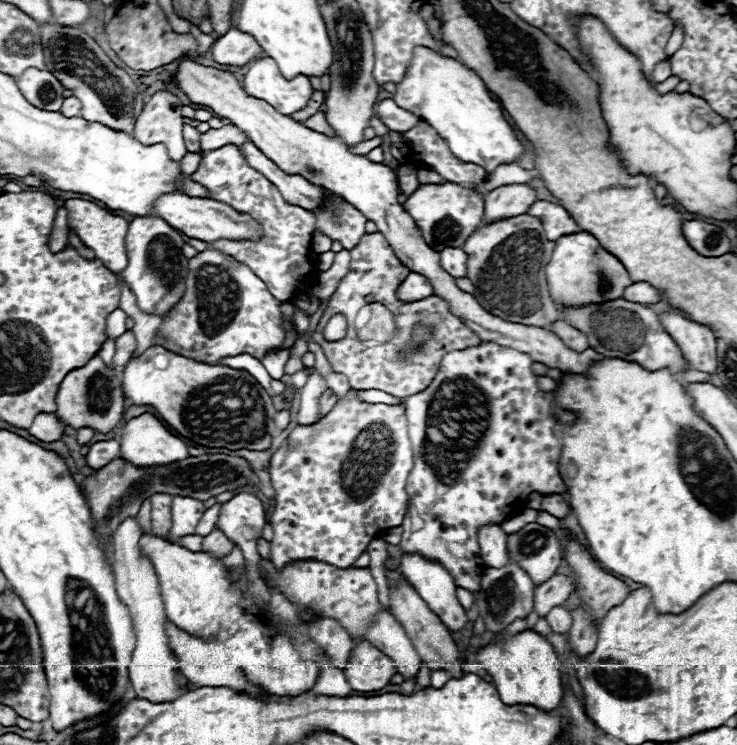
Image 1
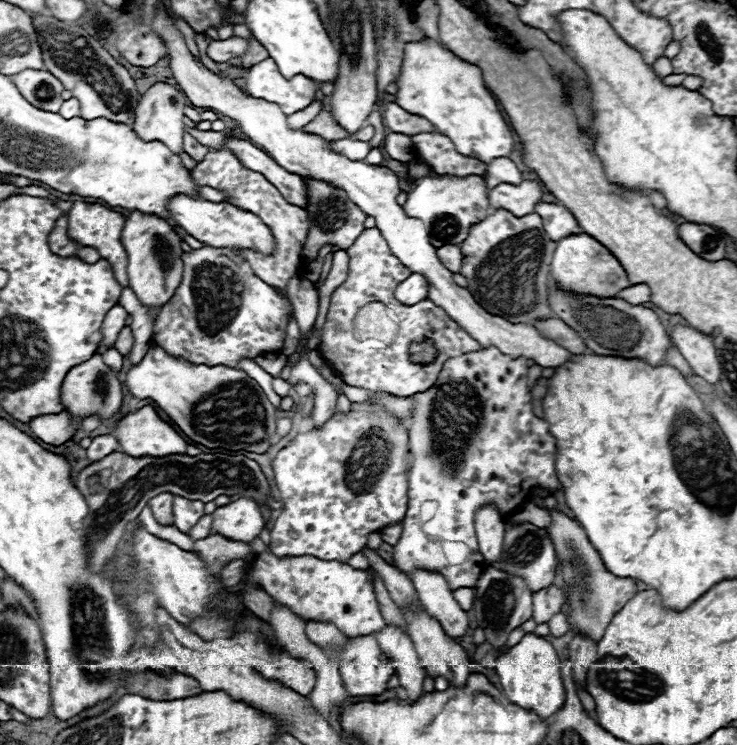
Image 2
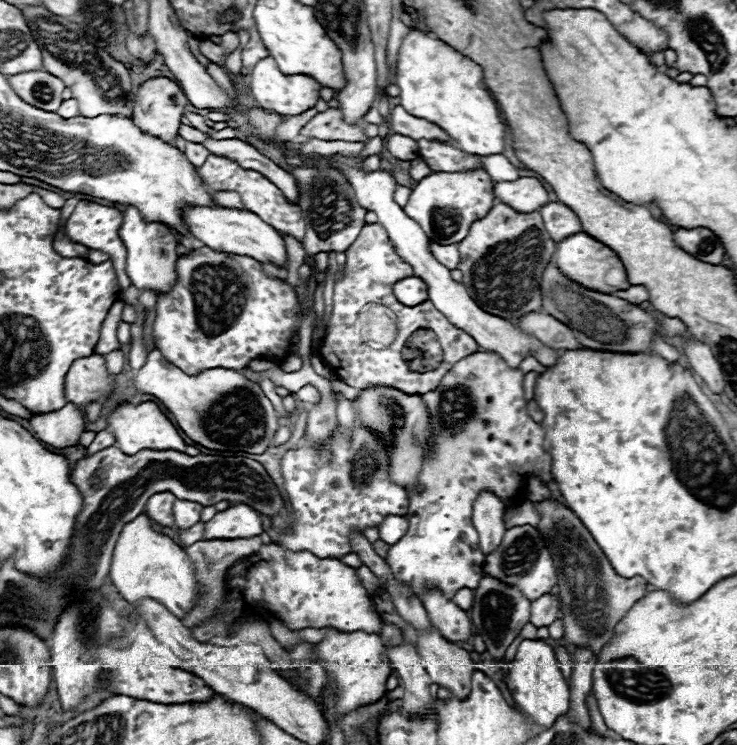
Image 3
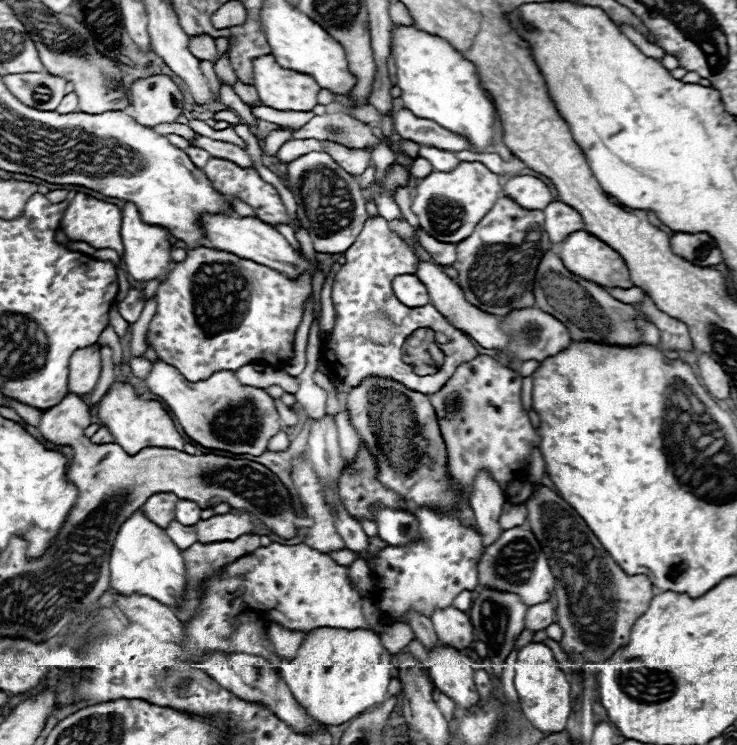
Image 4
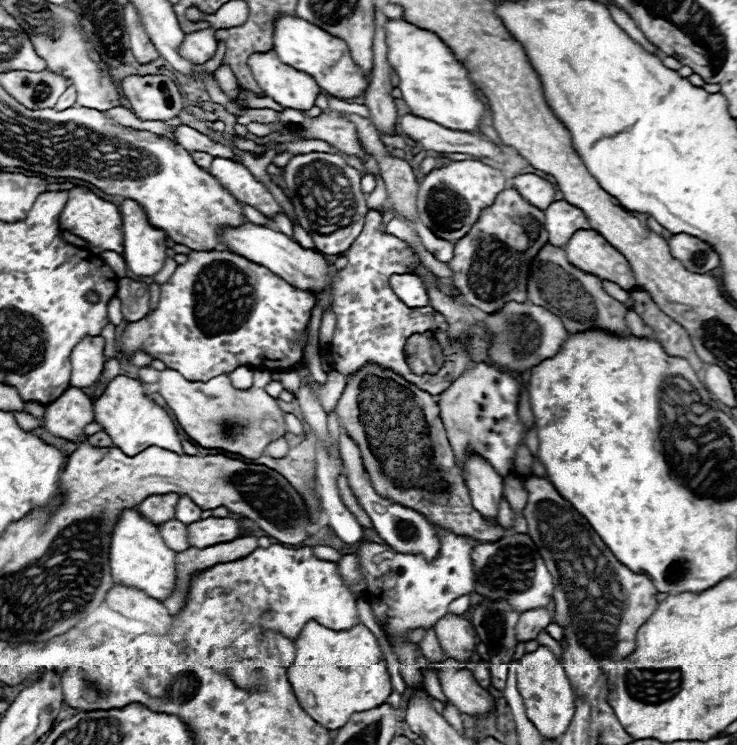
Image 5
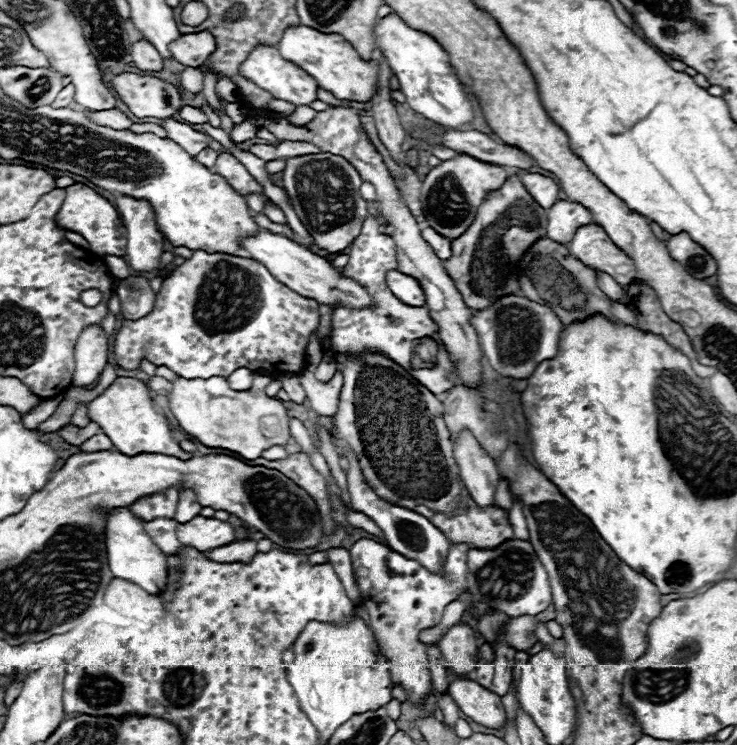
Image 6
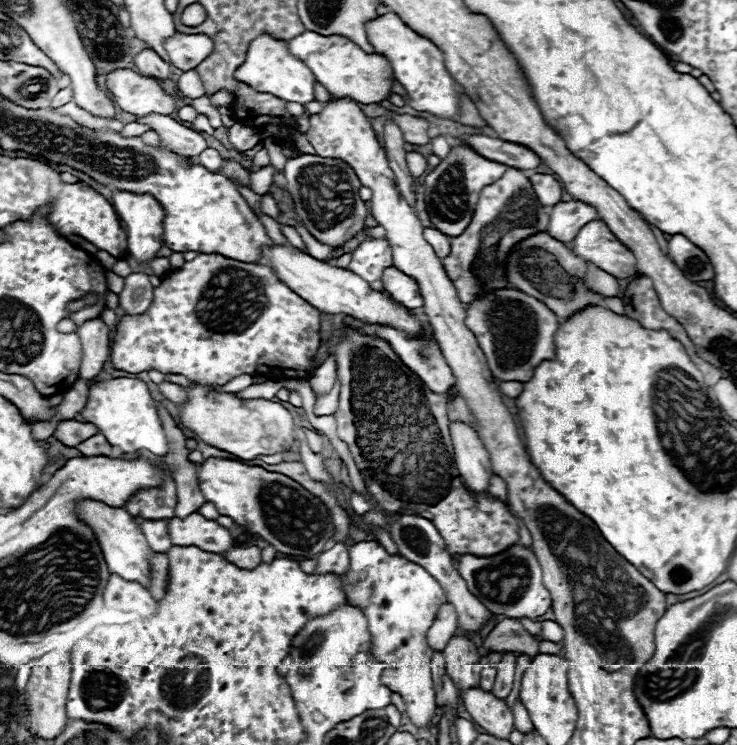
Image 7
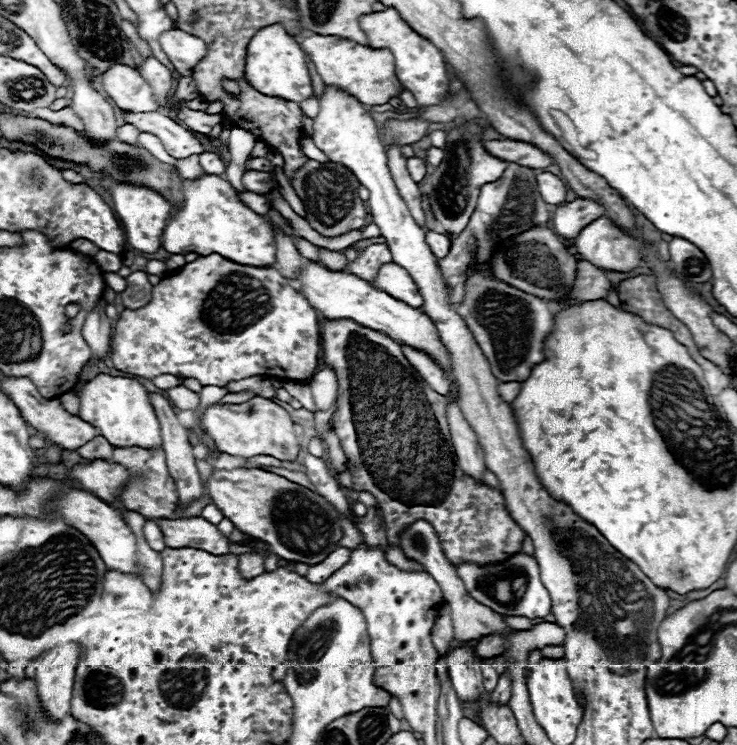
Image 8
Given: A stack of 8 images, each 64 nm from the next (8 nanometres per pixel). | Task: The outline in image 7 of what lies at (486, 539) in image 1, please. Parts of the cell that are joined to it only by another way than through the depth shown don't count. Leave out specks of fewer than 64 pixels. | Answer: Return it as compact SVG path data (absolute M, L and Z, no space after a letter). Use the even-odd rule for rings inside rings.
M462 422L450 424L450 434L454 446L454 462L460 470L460 476L464 478L464 484L476 494L488 494L490 478L494 472L490 454L484 448L482 440L470 426Z

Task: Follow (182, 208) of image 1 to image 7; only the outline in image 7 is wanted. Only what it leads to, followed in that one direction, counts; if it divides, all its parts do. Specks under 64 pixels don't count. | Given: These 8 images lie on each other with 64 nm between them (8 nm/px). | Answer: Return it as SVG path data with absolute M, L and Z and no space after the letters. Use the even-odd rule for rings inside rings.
M278 244L264 246L262 258L270 264L270 268L276 272L276 276L284 284L288 284L306 302L312 302L312 306L316 306L320 312L330 312L330 314L342 312L342 314L350 314L358 320L382 322L386 326L406 330L408 334L420 332L420 322L414 316L410 316L404 308L394 304L388 296L372 290L368 286L368 282L364 282L360 276L356 276L344 268L336 268L336 266L330 266L328 262L316 260L314 256L302 252L294 246L278 246Z

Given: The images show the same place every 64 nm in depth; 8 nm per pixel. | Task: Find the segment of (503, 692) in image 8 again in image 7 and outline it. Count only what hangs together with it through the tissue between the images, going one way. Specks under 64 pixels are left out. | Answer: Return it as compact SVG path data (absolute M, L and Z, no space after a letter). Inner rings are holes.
M504 652L502 662L494 668L496 668L496 680L494 680L494 688L490 692L498 698L506 698L510 694L512 682L514 682L514 668L516 668L514 652Z

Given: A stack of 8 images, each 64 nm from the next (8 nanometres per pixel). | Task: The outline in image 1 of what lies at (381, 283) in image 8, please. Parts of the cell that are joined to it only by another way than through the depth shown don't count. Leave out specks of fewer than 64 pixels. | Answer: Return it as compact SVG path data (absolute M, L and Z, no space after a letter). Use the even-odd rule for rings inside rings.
M410 272L398 288L398 298L404 300L404 302L414 302L414 300L420 300L420 298L432 296L432 292L434 292L434 288L432 288L428 278L424 278L422 274Z

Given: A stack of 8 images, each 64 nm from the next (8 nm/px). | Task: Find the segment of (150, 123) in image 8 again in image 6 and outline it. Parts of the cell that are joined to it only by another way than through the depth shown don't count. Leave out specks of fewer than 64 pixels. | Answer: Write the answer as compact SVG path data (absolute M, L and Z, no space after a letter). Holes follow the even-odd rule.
M166 118L164 124L162 124L168 132L168 138L172 142L176 142L178 146L182 146L188 154L196 156L198 152L202 152L204 148L210 148L210 138L194 128L190 128L188 124L182 124L182 122L176 122L176 120L170 120Z

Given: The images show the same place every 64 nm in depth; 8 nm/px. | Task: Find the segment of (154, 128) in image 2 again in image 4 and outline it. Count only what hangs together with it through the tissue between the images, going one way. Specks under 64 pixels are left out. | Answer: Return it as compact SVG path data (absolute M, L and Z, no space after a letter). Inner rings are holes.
M164 74L142 78L130 86L132 118L146 128L174 124L184 108L184 94Z

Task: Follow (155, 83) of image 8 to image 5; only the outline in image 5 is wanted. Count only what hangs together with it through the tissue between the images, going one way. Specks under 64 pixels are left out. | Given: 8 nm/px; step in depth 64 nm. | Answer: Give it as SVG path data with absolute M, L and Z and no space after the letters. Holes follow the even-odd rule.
M130 2L124 6L124 22L126 22L128 36L130 36L130 46L132 46L134 58L136 58L140 64L158 58L156 48L152 46L150 38L148 38L146 32L144 32L144 26L142 26L142 22L140 22L138 10L136 10Z

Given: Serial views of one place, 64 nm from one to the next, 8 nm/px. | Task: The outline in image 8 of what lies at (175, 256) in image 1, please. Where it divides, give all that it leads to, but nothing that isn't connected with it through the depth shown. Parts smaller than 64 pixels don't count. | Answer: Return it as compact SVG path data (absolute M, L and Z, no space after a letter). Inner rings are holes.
M114 184L112 186L112 208L124 226L126 242L134 250L144 252L144 254L154 254L162 246L160 238L162 238L162 232L164 232L164 226L166 226L166 220L170 214L170 204L160 194L156 194L154 190L148 190L144 186Z

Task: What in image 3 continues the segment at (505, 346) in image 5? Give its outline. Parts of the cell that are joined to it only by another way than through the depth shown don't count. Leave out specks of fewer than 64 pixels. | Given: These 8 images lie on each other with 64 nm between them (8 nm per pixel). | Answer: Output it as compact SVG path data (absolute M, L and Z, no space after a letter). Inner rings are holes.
M528 314L516 322L524 332L534 334L546 346L556 350L580 350L580 342L574 338L574 332L564 326L560 320L550 314Z

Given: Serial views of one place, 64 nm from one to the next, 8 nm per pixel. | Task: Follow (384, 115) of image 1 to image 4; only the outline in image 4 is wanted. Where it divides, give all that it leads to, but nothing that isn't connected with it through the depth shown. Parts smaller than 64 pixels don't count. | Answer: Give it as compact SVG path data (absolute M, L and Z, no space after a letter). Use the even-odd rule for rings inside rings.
M406 108L394 112L392 118L394 118L396 134L406 138L406 140L412 140L416 144L436 146L436 148L442 148L442 150L452 150L452 152L470 150L470 144L468 144L466 138L460 138L460 136L452 134L450 130L444 130L442 126L438 126L432 120L416 118Z

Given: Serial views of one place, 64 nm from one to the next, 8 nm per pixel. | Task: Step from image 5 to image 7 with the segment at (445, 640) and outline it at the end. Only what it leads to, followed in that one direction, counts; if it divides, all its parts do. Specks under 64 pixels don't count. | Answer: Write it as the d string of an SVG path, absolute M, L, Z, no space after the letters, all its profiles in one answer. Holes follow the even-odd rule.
M454 634L442 654L448 666L448 676L454 680L456 688L478 686L482 664L478 664L480 654L468 634Z

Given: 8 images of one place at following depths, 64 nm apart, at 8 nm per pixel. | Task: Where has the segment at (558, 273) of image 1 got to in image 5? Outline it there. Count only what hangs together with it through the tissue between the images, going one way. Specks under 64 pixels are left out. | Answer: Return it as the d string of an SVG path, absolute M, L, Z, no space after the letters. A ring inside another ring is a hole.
M576 230L564 252L568 262L586 274L610 280L624 290L636 286L628 260L594 230Z

